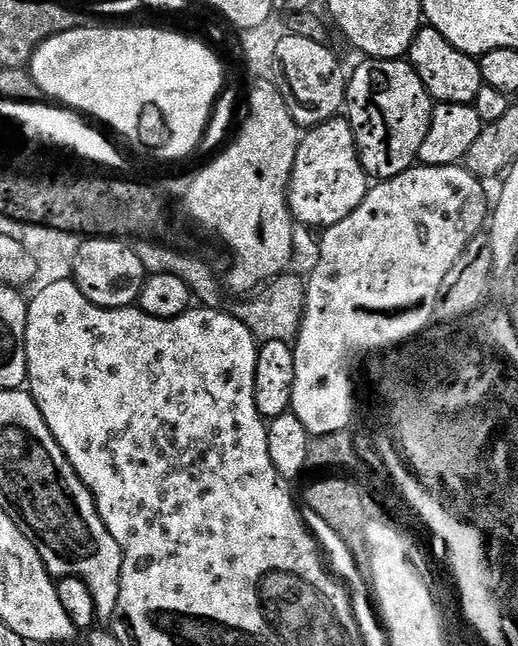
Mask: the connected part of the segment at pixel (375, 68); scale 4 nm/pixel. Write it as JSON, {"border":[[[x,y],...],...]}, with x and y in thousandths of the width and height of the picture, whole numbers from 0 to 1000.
{"border":[[[703,90],[697,94],[697,99],[681,111],[678,107],[672,118],[668,184],[687,215],[687,231],[703,265],[728,280],[751,279],[805,252],[815,232],[815,220],[822,220],[822,201],[830,201],[838,156],[826,147],[815,121],[807,121],[807,115],[795,107],[786,91],[722,93]]]}

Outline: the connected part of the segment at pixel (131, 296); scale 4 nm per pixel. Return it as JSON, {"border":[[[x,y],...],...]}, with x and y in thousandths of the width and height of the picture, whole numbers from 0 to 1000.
{"border":[[[180,367],[154,378],[149,393],[143,393],[143,437],[158,455],[199,477],[245,477],[261,472],[286,427],[261,385],[228,368]]]}

